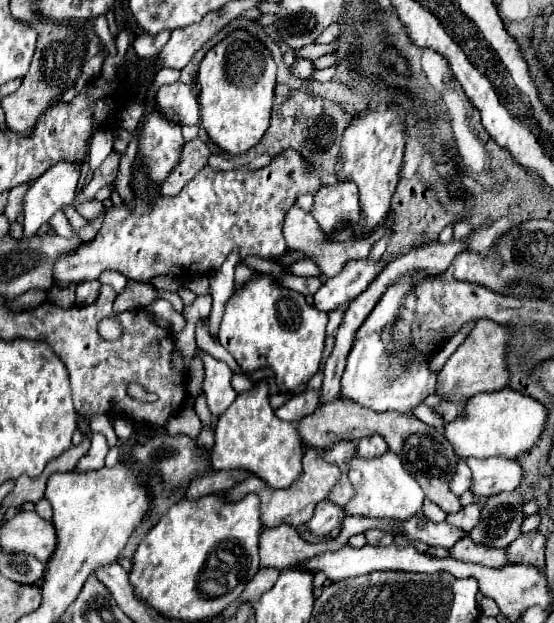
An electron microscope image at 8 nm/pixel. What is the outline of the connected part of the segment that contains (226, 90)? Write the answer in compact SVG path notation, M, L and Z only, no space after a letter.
M236 29L216 43L200 63L200 117L208 137L236 155L254 147L270 125L276 85L276 63L266 45L246 29Z

